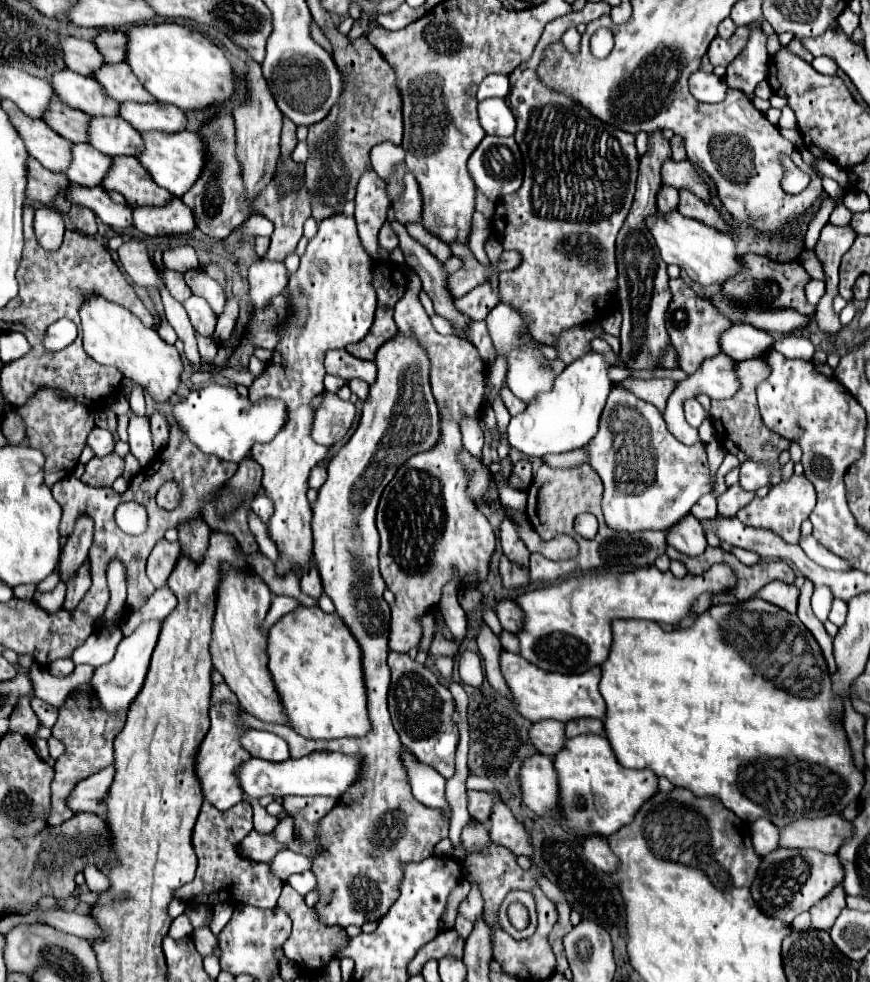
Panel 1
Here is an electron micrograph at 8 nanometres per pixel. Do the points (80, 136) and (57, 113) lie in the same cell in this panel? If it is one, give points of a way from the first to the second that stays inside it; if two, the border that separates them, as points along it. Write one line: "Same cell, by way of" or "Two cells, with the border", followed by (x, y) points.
Same cell, by way of (64, 129)

